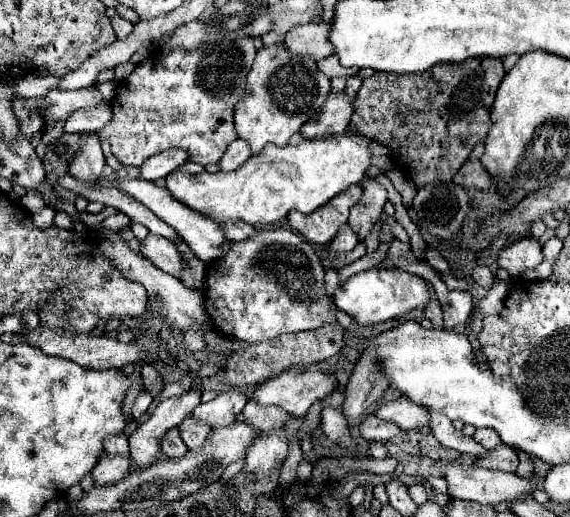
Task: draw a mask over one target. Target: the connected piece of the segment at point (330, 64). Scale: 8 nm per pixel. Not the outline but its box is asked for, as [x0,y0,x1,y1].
[317,55,357,79]

